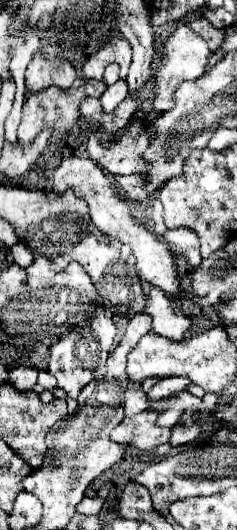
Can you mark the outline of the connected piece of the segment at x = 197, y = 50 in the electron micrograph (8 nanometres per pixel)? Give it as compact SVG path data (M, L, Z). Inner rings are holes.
M178 25L162 45L162 63L154 71L158 83L154 109L160 113L160 95L174 95L182 81L202 77L210 57L212 51L208 49L208 43L200 35L194 35L186 25Z

